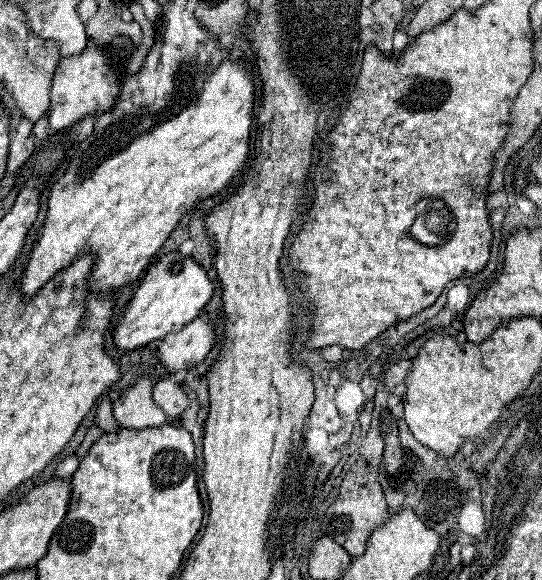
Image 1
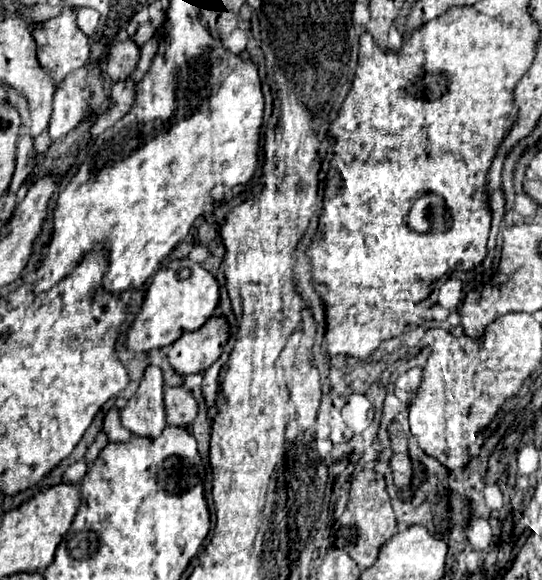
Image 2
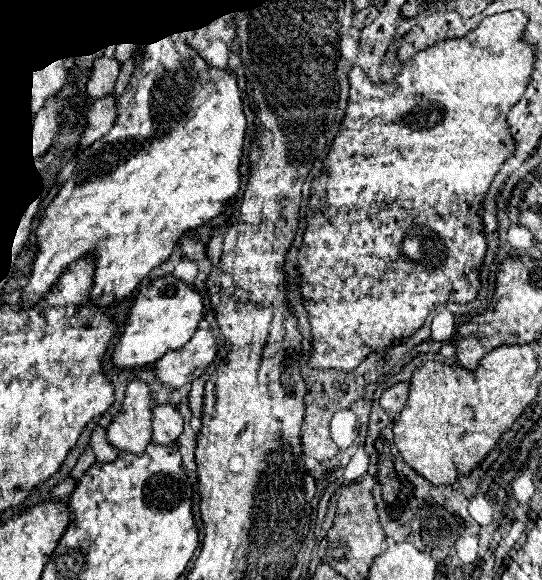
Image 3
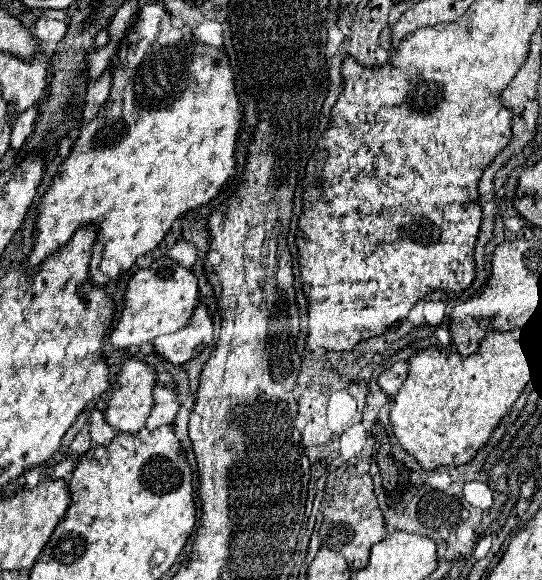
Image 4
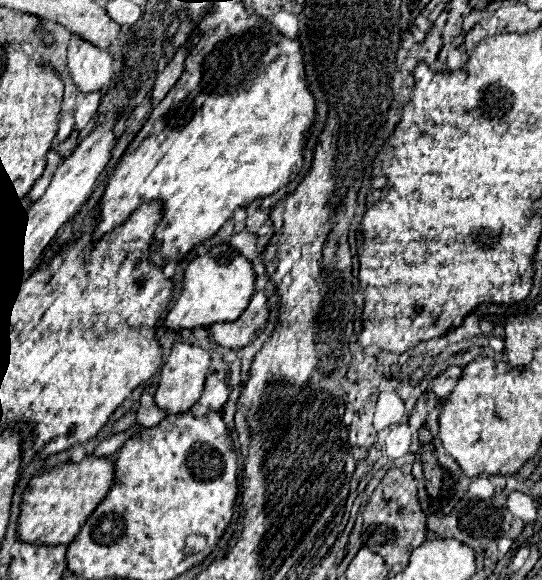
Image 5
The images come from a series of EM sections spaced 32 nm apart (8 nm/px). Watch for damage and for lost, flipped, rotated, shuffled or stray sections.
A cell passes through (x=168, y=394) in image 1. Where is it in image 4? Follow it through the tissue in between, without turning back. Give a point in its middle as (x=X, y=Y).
(x=166, y=405)

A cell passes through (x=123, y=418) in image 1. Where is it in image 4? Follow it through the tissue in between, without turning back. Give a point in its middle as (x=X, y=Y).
(x=132, y=402)

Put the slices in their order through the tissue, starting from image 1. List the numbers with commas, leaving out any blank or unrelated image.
1, 2, 3, 4, 5

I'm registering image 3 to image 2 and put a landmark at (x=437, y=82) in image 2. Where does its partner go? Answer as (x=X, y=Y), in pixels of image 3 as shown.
(x=427, y=113)

